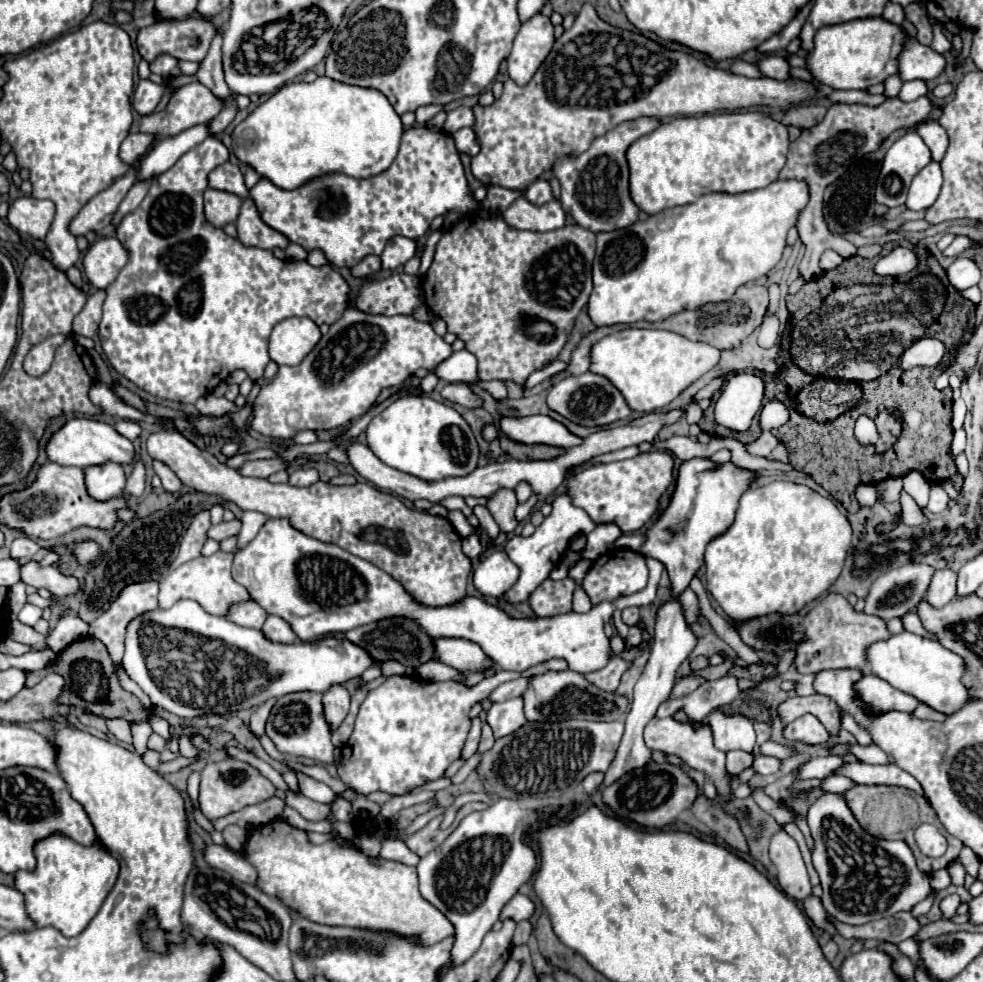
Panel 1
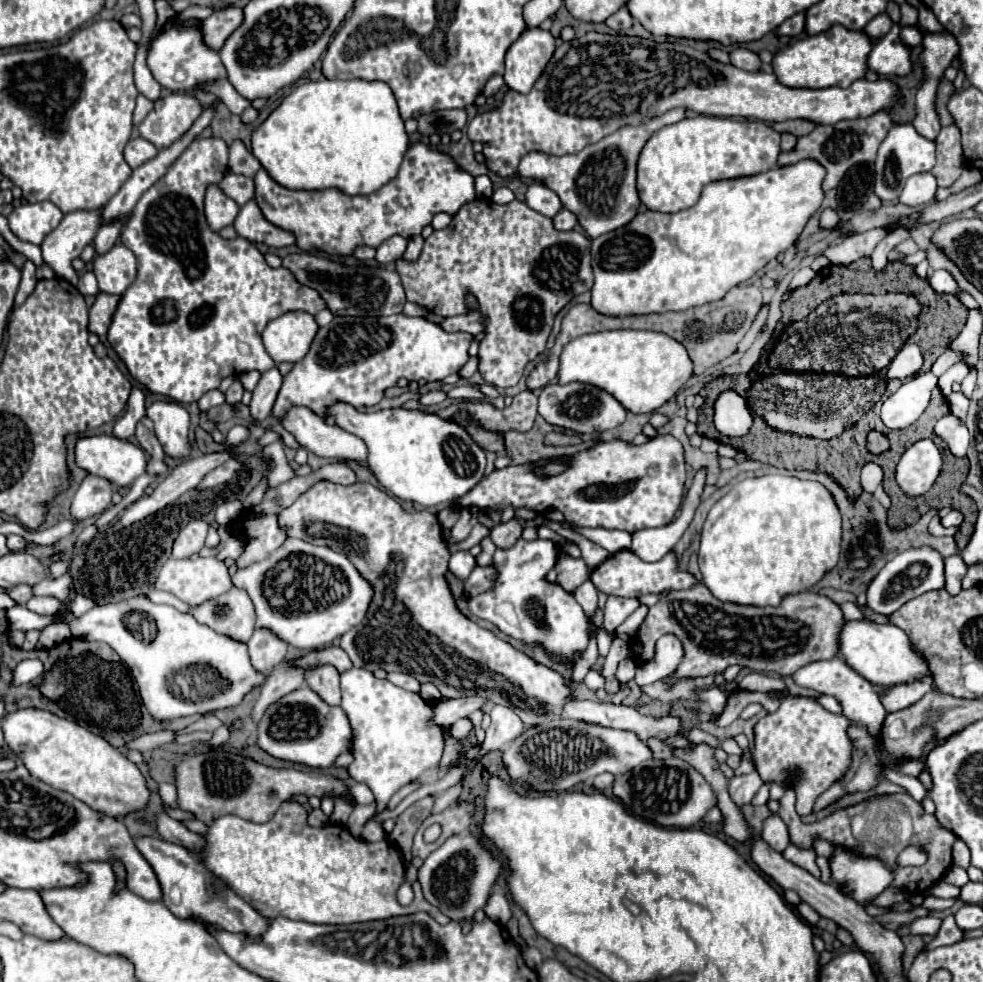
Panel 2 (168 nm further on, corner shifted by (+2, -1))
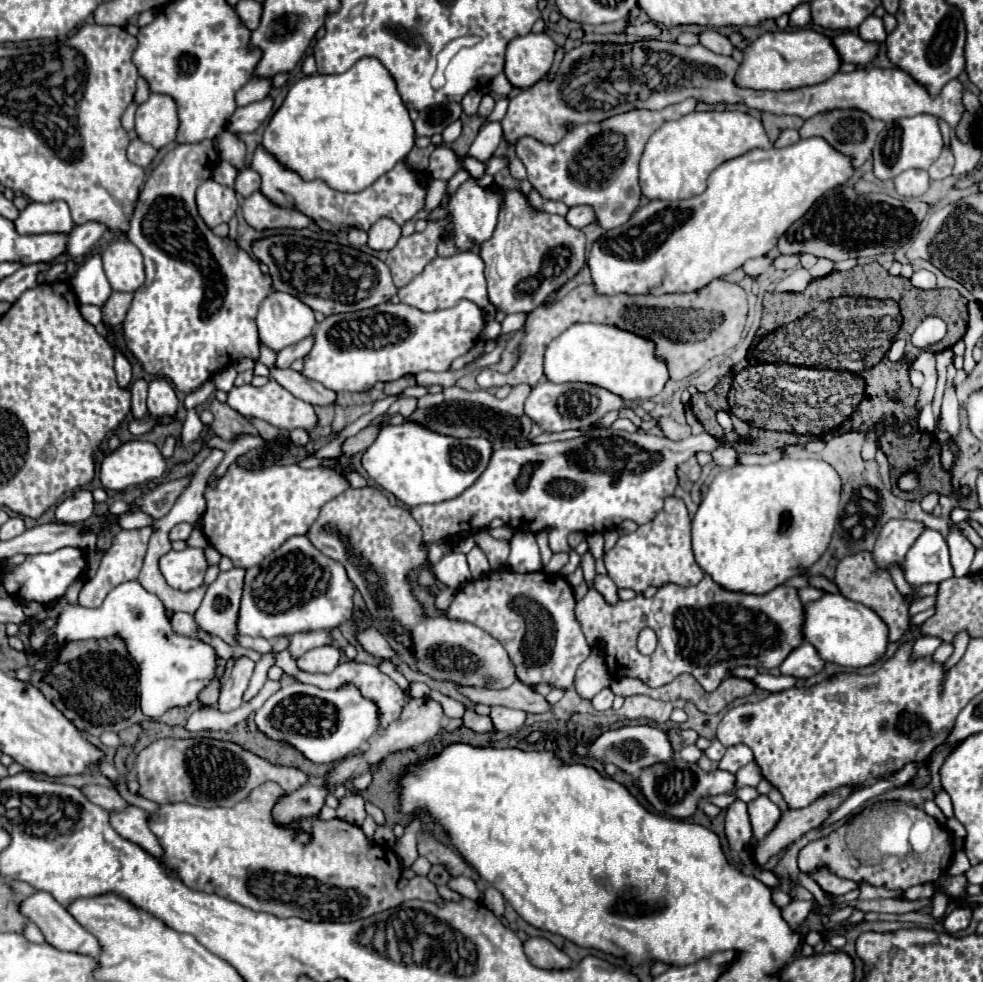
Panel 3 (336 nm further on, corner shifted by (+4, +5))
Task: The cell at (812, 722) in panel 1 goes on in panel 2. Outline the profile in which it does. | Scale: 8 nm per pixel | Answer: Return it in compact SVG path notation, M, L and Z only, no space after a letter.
M788 696L780 700L780 708L774 714L766 714L756 724L756 770L764 782L776 782L786 786L786 770L792 766L802 768L802 776L794 782L796 788L796 812L806 816L812 812L814 802L824 794L850 766L850 740L846 736L848 718L842 714L830 714L818 702L808 698Z

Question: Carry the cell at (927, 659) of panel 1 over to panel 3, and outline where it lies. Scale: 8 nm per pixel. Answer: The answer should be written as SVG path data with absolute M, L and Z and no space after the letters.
M824 592L818 600L804 604L804 624L802 634L808 644L812 644L822 660L836 662L840 666L862 668L874 664L884 656L888 644L888 632L884 632L884 622L876 612L856 604L840 594Z

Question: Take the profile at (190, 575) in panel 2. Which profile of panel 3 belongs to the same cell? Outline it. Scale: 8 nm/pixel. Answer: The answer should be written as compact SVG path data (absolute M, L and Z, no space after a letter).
M184 548L180 552L170 550L158 560L158 566L168 586L180 592L190 592L202 586L208 568L204 550L200 548Z

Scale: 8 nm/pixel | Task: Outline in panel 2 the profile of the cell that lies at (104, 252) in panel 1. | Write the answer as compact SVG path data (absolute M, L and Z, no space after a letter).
M116 244L106 254L96 254L92 260L92 272L98 280L100 292L122 294L136 274L136 256L124 246Z

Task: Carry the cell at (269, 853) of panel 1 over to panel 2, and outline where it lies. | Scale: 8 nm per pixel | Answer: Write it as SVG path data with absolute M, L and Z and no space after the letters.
M284 802L274 818L264 824L256 824L238 816L222 816L212 826L208 836L206 854L194 854L204 860L204 864L220 878L228 882L246 902L250 902L260 914L266 916L284 916L290 920L304 920L314 924L352 924L352 922L368 922L382 920L392 916L406 916L416 912L430 914L438 924L448 924L450 920L432 904L428 904L422 896L420 884L414 882L414 902L410 906L400 906L396 900L396 892L400 884L406 880L406 870L400 860L398 850L390 842L360 842L356 840L344 826L328 824L322 828L312 828L306 824L306 808L296 802Z

